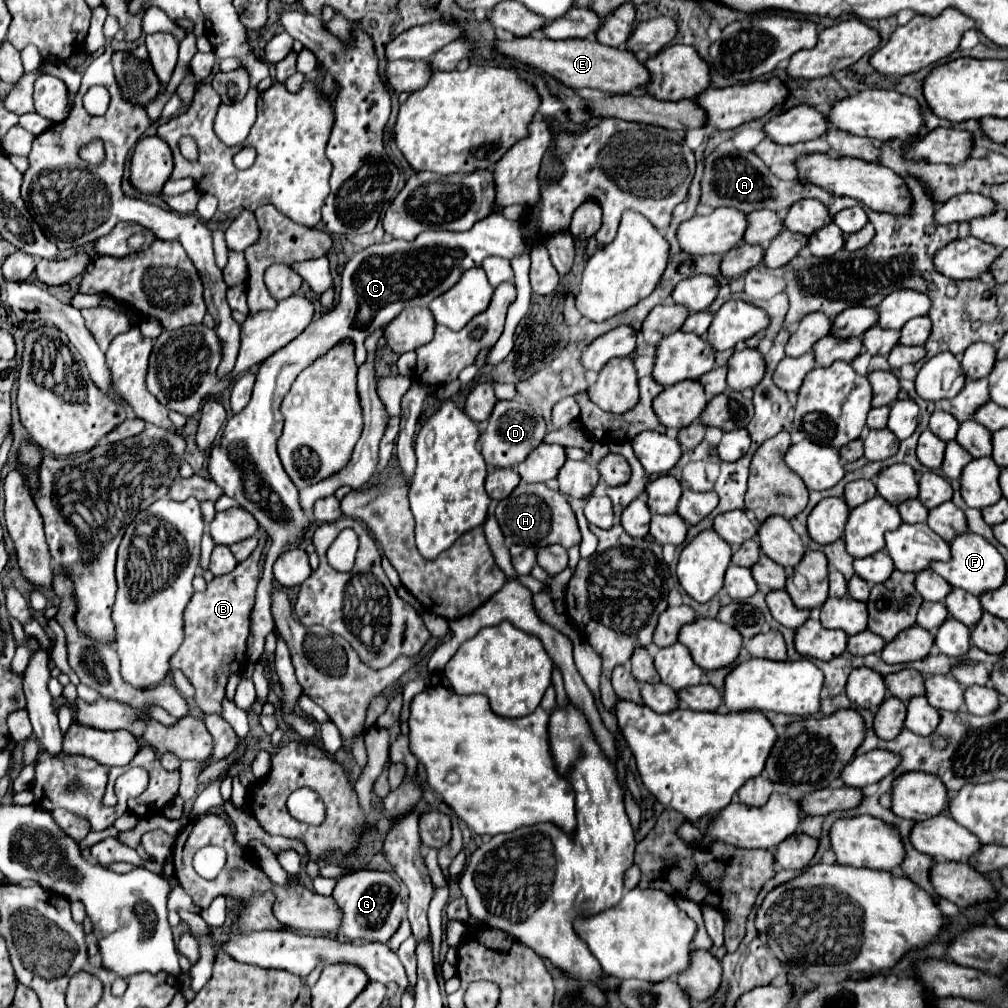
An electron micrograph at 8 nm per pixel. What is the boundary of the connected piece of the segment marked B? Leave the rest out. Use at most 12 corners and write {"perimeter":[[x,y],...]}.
{"perimeter":[[260,555],[194,593],[172,669],[200,713],[222,713],[234,657],[246,655]]}

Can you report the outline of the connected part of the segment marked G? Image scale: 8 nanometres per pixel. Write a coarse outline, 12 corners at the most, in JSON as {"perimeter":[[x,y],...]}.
{"perimeter":[[386,871],[338,877],[338,933],[380,941],[396,933],[408,889]]}

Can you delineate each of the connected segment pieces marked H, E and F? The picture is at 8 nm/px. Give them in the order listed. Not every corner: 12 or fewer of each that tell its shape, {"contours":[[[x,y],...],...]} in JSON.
{"contours":[[[520,483],[496,505],[504,537],[540,549],[582,541],[568,499]],[[594,39],[496,41],[572,89],[630,95],[650,83],[634,53]],[[974,533],[952,541],[952,559],[932,571],[980,597],[1000,589],[1006,563]]]}

